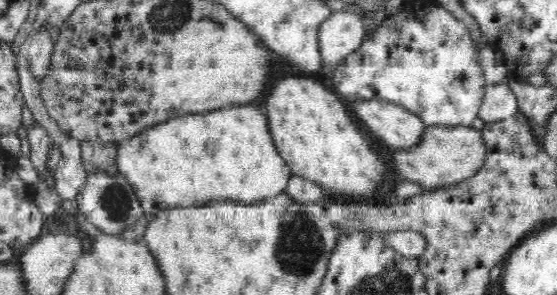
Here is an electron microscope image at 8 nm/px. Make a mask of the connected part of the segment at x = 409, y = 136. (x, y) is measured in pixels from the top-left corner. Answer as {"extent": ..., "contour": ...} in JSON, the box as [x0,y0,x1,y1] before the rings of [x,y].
{"extent":[349,100,427,151],"contour":[[[360,100],[351,102],[349,108],[370,133],[392,150],[410,151],[422,143],[427,127],[423,118],[400,104],[386,100]]]}

